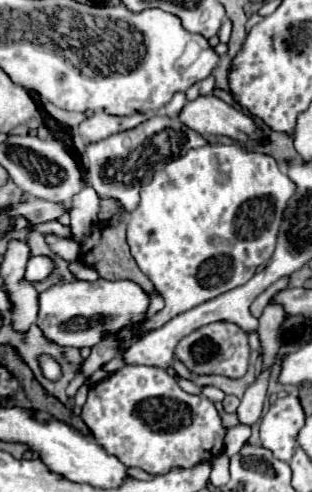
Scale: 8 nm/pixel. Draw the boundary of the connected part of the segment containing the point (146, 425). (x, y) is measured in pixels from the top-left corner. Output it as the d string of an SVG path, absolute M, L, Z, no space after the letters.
M125 365L121 371L91 385L81 417L109 455L115 455L127 467L139 467L151 475L161 475L171 467L193 467L203 461L213 461L223 453L225 429L215 405L207 397L185 393L161 367Z

